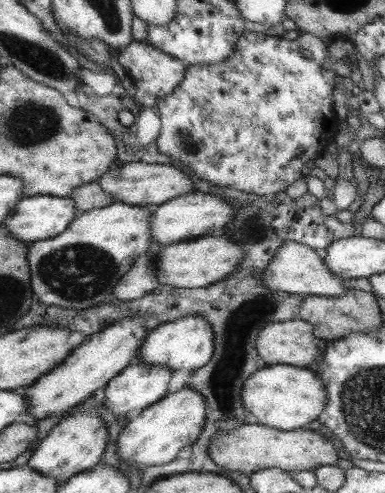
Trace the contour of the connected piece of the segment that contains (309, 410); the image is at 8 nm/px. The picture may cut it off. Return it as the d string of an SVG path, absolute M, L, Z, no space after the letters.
M290 365L264 367L250 376L244 387L243 407L252 421L272 429L292 431L314 421L327 405L327 393L318 375L307 368Z

